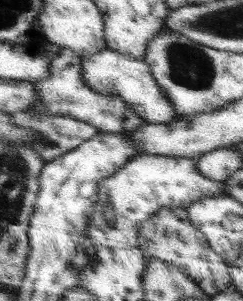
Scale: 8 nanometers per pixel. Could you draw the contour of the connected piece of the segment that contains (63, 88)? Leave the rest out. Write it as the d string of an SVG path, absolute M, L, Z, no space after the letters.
M63 48L50 63L50 77L43 80L32 80L34 90L38 94L38 101L26 109L25 113L33 113L41 117L69 116L79 121L84 121L100 132L106 133L128 133L134 132L147 125L142 117L137 117L134 110L128 106L128 102L122 96L106 96L92 90L82 80L82 68L80 68L82 55L75 51Z

